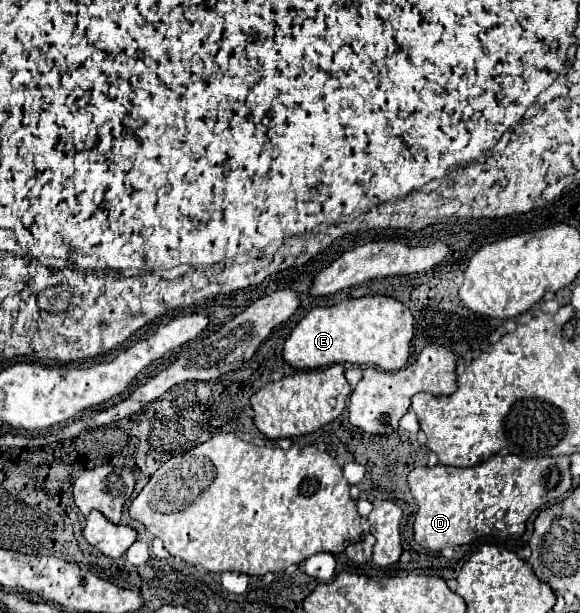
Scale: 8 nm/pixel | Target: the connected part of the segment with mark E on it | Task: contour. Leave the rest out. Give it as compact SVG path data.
M389 296L351 298L335 306L313 308L289 334L283 358L295 368L323 368L331 364L379 366L381 370L401 370L409 358L413 338L413 316L399 300Z

